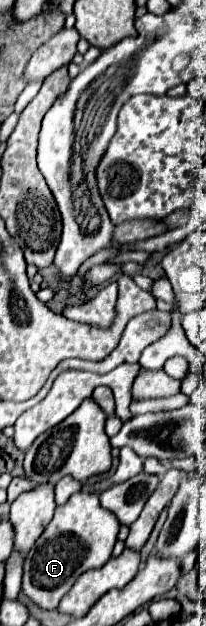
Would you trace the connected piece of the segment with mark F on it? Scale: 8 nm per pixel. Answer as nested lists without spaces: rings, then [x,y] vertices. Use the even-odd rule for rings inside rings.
[[[78,491],[70,495],[64,505],[56,507],[54,519],[48,523],[38,543],[30,549],[30,555],[24,559],[22,593],[40,609],[56,609],[60,599],[70,591],[74,581],[84,571],[102,567],[110,559],[118,529],[118,521],[112,519],[108,511],[102,511],[96,493]]]

